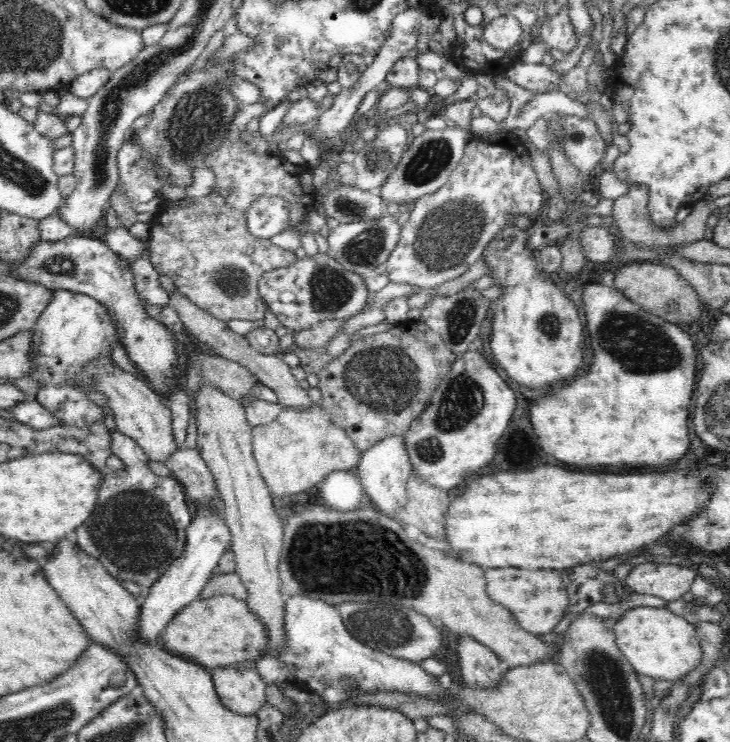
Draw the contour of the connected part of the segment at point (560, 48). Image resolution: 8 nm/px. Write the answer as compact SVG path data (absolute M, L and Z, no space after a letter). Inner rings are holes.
M568 8L560 9L557 14L547 18L540 25L539 37L554 53L569 55L576 48L578 38L568 15Z

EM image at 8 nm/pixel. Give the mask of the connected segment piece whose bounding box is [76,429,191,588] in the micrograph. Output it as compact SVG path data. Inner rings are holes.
M111 432L111 451L122 459L124 469L104 476L99 486L94 510L90 518L77 528L77 544L84 553L97 560L118 581L130 580L143 588L152 586L176 562L185 547L186 529L190 524L190 512L181 481L172 476L156 475L149 467L149 456L134 439L118 432Z

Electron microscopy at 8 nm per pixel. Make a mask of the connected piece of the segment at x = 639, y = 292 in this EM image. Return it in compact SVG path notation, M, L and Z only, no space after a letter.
M652 262L621 264L614 278L615 288L630 301L655 317L676 325L690 325L701 316L700 296L688 282L671 266Z

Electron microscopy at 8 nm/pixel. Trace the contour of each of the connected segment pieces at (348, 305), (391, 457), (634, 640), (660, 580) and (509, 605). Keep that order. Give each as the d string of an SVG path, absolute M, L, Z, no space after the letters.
M326 253L297 258L291 265L280 267L263 275L259 294L268 310L274 313L288 330L308 330L324 320L348 320L365 310L368 304L367 286L361 274L346 270Z
M390 435L365 450L355 469L363 490L370 498L370 505L382 511L388 517L394 517L395 512L407 503L407 482L412 472L412 461L406 449L404 438Z
M634 607L627 610L613 626L617 646L638 674L654 680L682 678L703 659L703 650L696 627L666 607Z
M645 562L634 566L624 584L636 594L652 594L672 602L691 590L697 575L696 570L684 566Z
M513 567L486 570L487 593L489 597L498 604L505 606L515 618L520 628L527 630L530 634L548 634L562 620L565 615L569 594L563 583L562 572L554 570L527 570Z

